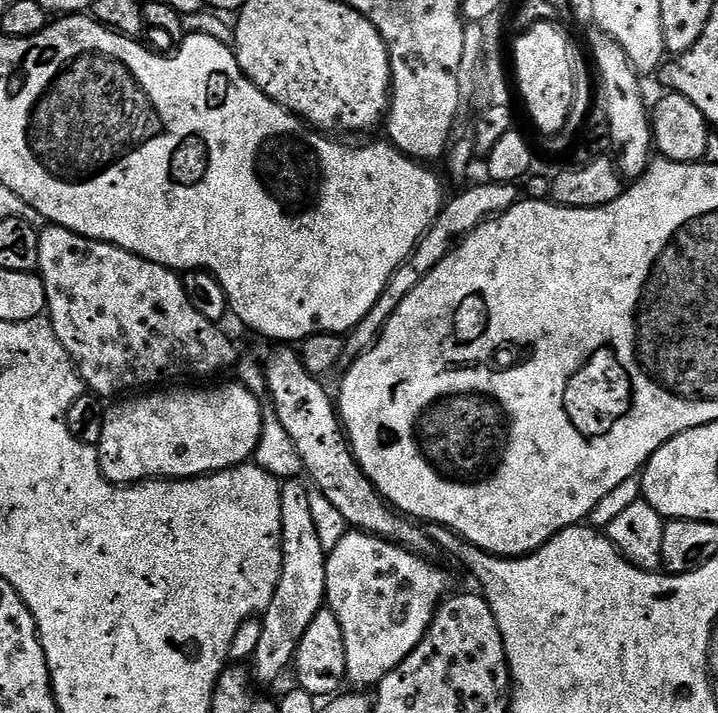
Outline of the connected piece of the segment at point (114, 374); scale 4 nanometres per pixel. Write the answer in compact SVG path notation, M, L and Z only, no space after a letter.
M48 224L47 226L41 227L39 229L40 241L38 242L38 262L40 263L38 274L42 278L42 282L46 286L46 298L48 299L48 307L46 309L47 319L52 321L52 325L54 326L54 334L58 334L58 342L62 342L62 346L68 351L68 359L72 361L73 364L76 365L76 371L80 374L80 379L84 381L85 385L95 395L101 398L109 398L108 396L116 396L112 398L120 398L125 394L136 394L141 390L151 389L153 386L164 386L167 380L176 380L179 376L212 376L215 372L224 372L228 367L235 365L238 360L238 355L236 356L236 348L232 345L232 340L227 336L224 332L219 332L221 329L217 327L215 324L211 324L206 318L202 318L202 314L198 314L198 310L194 310L194 302L190 302L190 298L186 298L186 290L184 289L184 281L181 279L179 275L173 269L167 268L166 266L162 266L161 264L155 264L154 262L150 262L146 258L142 258L138 254L130 254L126 250L122 250L118 246L114 246L113 244L107 244L106 242L102 242L101 240L91 240L90 238L86 238L82 234L78 234L77 232L71 232L70 230L66 230L62 226L58 226L57 224Z

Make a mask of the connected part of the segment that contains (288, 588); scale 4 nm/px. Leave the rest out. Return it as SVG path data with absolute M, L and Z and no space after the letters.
M285 479L280 485L280 501L282 502L282 578L278 582L278 590L274 590L274 598L270 606L262 614L262 638L258 642L258 650L254 657L254 676L261 685L276 680L284 671L293 667L296 651L302 642L302 634L306 634L310 622L314 622L314 614L326 607L326 562L328 554L322 548L318 538L317 527L314 526L310 511L308 493L309 485L303 479Z

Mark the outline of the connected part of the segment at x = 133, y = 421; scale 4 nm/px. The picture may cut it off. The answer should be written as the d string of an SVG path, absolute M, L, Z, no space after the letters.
M239 382L224 384L221 388L164 391L168 390L152 390L135 398L121 399L105 411L98 451L100 469L108 481L112 484L139 484L141 480L191 480L193 476L236 468L253 459L265 415L260 410L261 397L257 393Z

